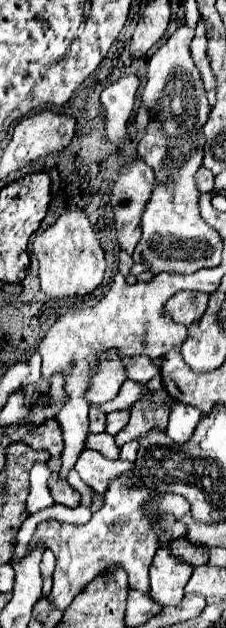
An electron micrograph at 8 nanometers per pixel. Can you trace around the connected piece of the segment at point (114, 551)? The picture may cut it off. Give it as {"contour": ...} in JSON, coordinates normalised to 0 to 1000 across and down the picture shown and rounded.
{"contour":[[[558,755],[487,768],[478,783],[460,787],[451,812],[434,812],[416,825],[363,838],[265,834],[248,828],[168,834],[150,857],[124,866],[124,879],[142,876],[142,869],[159,869],[159,863],[186,863],[212,876],[239,879],[248,908],[221,955],[248,962],[248,968],[292,971],[389,927],[407,927],[434,914],[469,911],[496,901],[540,901],[566,911],[566,930],[584,939],[655,943],[655,904],[690,876],[752,860],[814,854],[814,838],[788,834],[761,822],[664,825],[655,818],[637,818],[628,799],[673,783],[655,777],[611,777],[619,768],[628,764],[602,755]]]}

